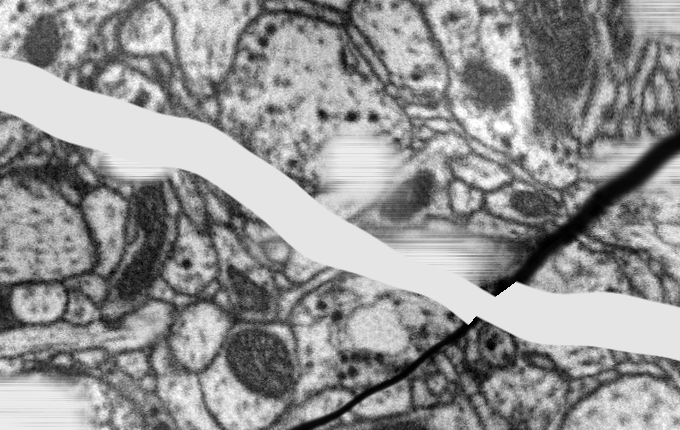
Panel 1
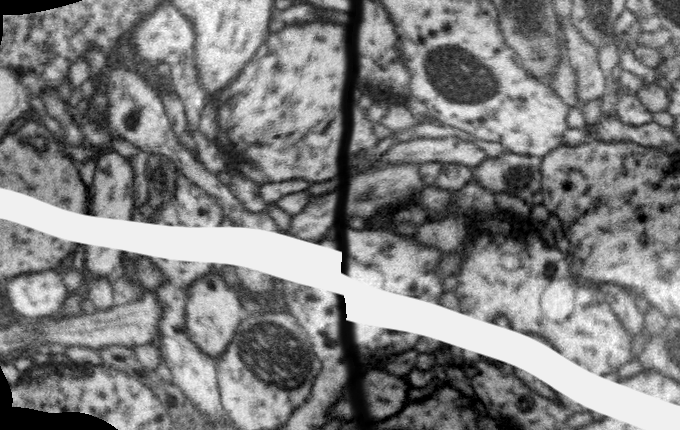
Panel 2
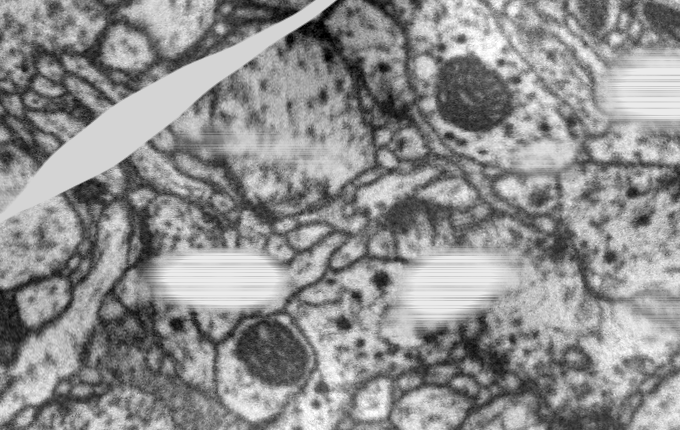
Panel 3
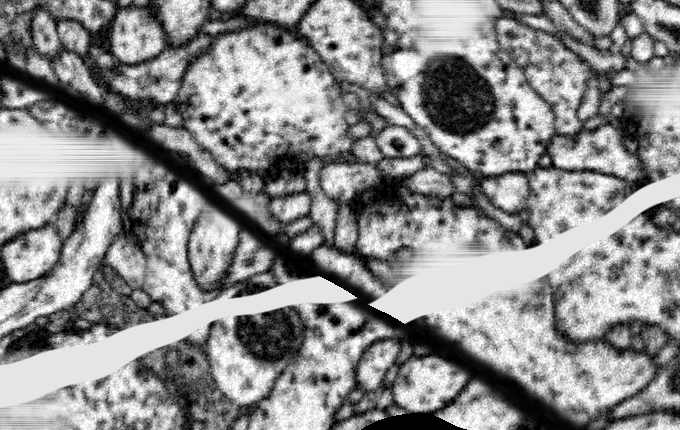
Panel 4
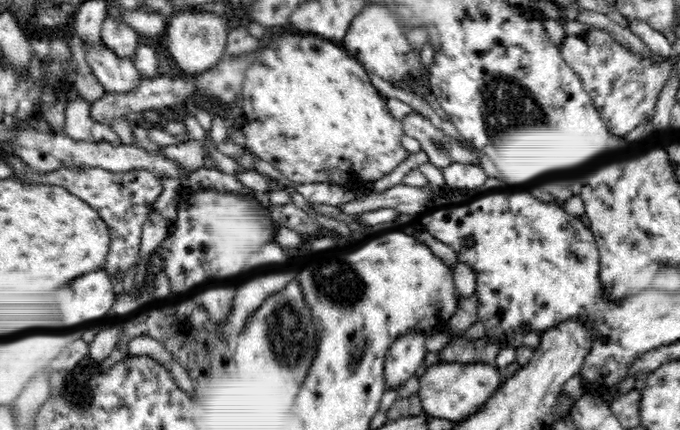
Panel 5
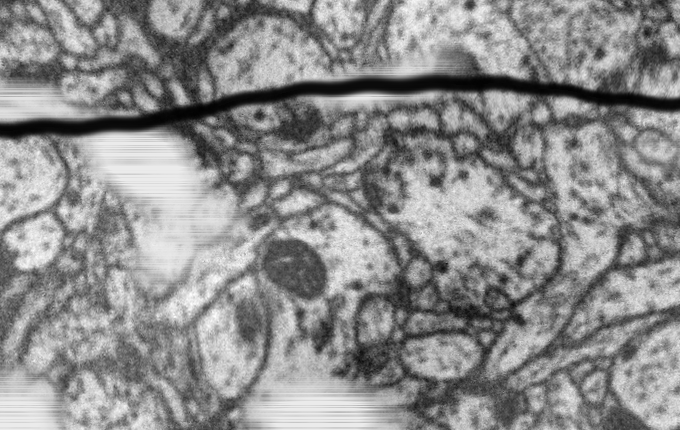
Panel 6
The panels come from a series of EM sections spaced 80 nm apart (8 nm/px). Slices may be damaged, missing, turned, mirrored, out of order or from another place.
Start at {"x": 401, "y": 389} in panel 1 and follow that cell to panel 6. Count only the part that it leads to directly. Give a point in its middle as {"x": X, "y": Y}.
{"x": 438, "y": 357}

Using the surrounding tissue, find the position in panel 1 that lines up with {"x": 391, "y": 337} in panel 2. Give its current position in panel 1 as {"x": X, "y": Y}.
{"x": 415, "y": 348}

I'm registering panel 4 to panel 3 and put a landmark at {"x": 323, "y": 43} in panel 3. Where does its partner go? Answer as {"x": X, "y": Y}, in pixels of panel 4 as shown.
{"x": 304, "y": 46}

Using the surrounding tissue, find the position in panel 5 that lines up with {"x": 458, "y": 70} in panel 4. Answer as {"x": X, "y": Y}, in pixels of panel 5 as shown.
{"x": 514, "y": 90}

